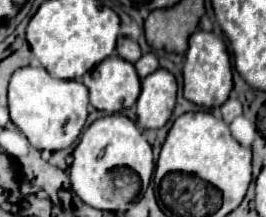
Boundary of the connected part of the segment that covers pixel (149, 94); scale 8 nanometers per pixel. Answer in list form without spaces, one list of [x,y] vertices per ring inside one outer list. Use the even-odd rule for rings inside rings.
[[[158,69],[142,81],[142,93],[136,103],[138,123],[144,129],[162,129],[172,117],[178,83],[172,73]]]

